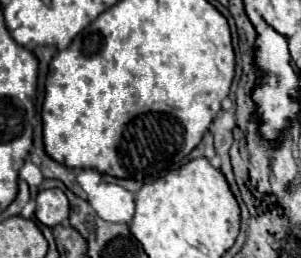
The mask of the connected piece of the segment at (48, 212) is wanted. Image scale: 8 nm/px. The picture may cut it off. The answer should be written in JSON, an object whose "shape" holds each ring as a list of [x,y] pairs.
{"shape":[[[59,188],[41,190],[37,194],[35,202],[37,202],[37,208],[35,208],[37,220],[49,228],[53,228],[69,218],[69,200],[67,200],[65,192]]]}

